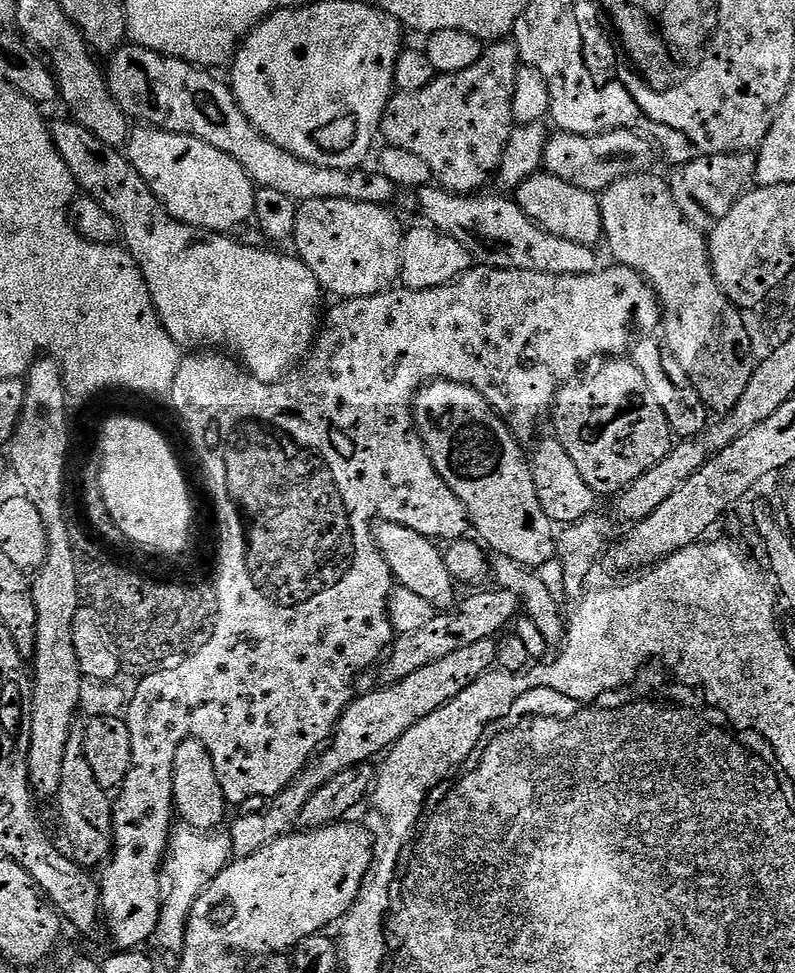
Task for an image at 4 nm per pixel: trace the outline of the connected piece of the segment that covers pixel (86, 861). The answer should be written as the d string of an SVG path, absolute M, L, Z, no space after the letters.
M74 730L66 742L66 755L62 758L62 786L54 797L54 804L60 807L60 820L64 823L64 836L68 839L70 855L81 868L93 870L111 857L114 847L112 839L112 810L114 800L109 793L98 786L90 762L86 762L84 733Z

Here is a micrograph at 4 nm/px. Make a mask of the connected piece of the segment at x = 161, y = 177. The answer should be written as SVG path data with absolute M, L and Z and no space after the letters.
M140 126L131 133L126 145L126 159L132 169L148 183L148 188L156 196L165 212L173 220L188 224L194 230L205 228L208 234L228 234L231 228L253 219L256 210L256 189L251 176L230 154L210 146L193 136L183 136L177 132L163 132L161 128Z

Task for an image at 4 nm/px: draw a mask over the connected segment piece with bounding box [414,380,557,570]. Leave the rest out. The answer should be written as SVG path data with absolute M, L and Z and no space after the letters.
M449 380L429 383L416 393L414 431L428 449L428 457L432 459L434 470L440 475L444 485L460 500L469 525L474 532L476 528L477 534L481 536L479 539L489 549L492 547L496 556L510 557L525 568L536 570L540 568L539 564L544 564L557 555L557 537L552 536L554 523L539 505L529 457L526 452L524 456L519 442L512 437L513 429L489 408L487 400L479 392L465 384Z

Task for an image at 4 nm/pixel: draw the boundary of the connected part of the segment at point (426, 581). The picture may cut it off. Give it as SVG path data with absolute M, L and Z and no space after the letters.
M381 523L381 528L375 533L376 547L384 555L392 571L392 579L408 592L413 592L425 605L448 604L448 596L458 596L458 588L454 583L450 570L446 570L446 562L441 549L431 544L427 535L414 528L403 528L401 524Z

